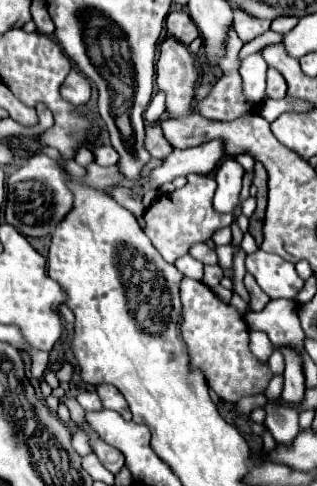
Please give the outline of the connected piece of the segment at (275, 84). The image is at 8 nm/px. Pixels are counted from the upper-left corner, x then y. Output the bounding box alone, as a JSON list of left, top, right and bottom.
[266,67,286,99]

